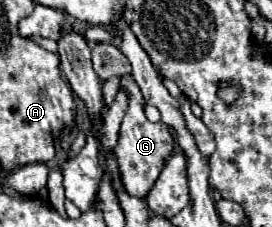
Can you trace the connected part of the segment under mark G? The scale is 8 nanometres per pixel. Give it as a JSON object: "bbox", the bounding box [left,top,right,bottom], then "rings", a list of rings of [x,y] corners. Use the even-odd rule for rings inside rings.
{"bbox":[116,76,174,198],"rings":[[[124,76],[122,78],[122,86],[128,90],[130,94],[130,102],[128,102],[128,110],[124,114],[122,120],[122,128],[120,128],[120,140],[116,144],[116,160],[120,164],[120,174],[122,174],[122,184],[124,190],[130,196],[136,198],[146,198],[146,194],[150,192],[152,184],[156,182],[158,174],[162,172],[172,148],[174,148],[174,140],[170,134],[170,128],[164,122],[156,122],[152,124],[146,116],[144,116],[144,98],[142,92],[138,88],[138,84],[134,82],[132,76]]]}

